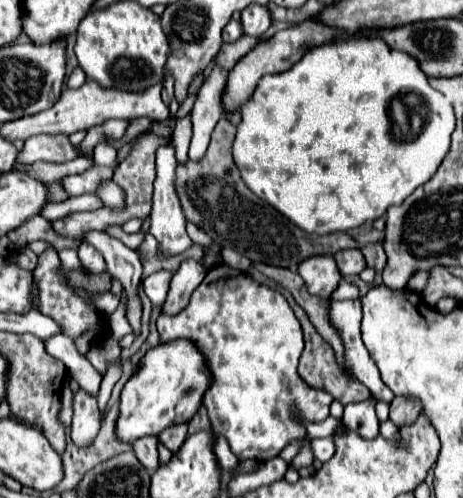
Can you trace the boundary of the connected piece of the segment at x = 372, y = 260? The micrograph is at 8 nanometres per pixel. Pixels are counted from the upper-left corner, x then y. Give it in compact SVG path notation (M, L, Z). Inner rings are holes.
M381 243L365 245L361 251L363 251L365 259L367 259L367 267L371 267L375 273L381 273L381 271L385 269L385 265L387 265L387 255L385 255Z

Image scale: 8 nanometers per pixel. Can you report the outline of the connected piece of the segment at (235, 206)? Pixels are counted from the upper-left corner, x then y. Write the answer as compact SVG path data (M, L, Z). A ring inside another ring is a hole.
M221 119L211 133L211 143L201 161L187 161L177 165L175 189L181 201L181 209L187 221L203 229L221 247L233 247L247 255L251 261L263 261L277 267L297 267L301 261L313 255L335 255L343 249L361 249L357 241L347 233L333 235L309 235L295 227L289 219L261 201L257 195L249 193L247 185L241 181L237 167L233 165L231 145L235 139L235 127Z

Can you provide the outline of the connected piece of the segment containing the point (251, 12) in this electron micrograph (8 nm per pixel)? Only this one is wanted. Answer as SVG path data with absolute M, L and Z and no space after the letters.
M249 5L241 15L241 23L247 35L261 37L271 27L271 13L265 5Z

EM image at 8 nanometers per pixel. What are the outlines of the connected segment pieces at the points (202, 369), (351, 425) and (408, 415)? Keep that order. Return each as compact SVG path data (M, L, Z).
M189 339L161 343L145 353L135 375L121 391L121 415L117 419L117 437L125 443L147 435L159 435L163 429L193 419L209 389L211 371L201 349Z
M371 397L371 401L351 403L345 407L343 425L349 431L355 431L363 439L373 439L379 435L379 429L377 429L377 425L369 425L369 423L379 423L379 419L375 415L375 399L373 397Z
M395 397L391 401L389 419L399 427L409 421L415 421L417 413L421 413L421 401L413 401L413 397Z

